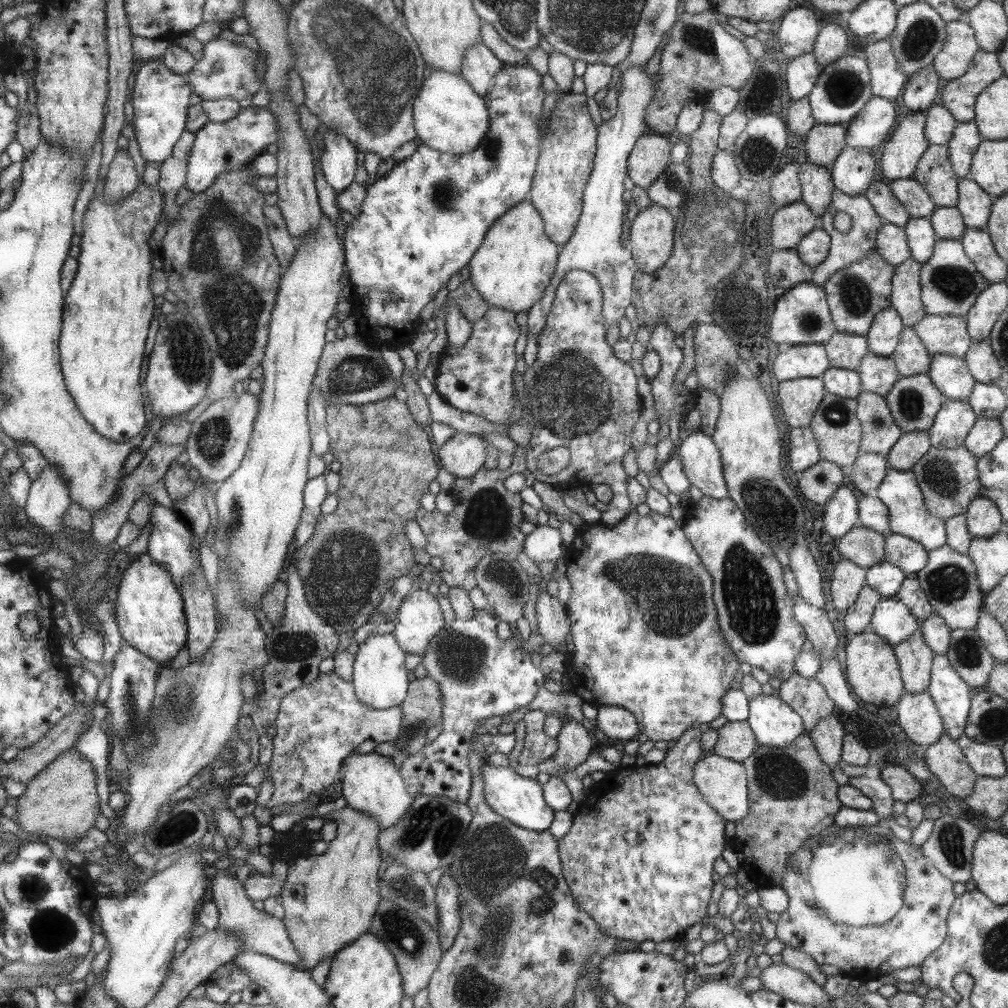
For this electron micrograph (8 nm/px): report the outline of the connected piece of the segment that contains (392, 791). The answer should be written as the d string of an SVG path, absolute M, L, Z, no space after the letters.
M375 752L350 753L341 766L339 795L347 800L348 806L354 807L356 811L368 813L379 822L379 825L389 828L401 819L415 799L413 795L408 796L407 786L404 786L405 782L402 782L400 773L390 757Z

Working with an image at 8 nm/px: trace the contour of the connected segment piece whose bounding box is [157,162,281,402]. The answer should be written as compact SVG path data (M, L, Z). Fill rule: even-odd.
M252 162L223 172L208 190L194 193L192 199L179 207L179 217L157 243L169 290L188 305L189 314L197 319L201 334L213 353L212 377L205 396L212 402L222 398L231 400L233 392L236 392L235 384L246 383L250 372L261 364L269 344L270 314L273 314L276 294L279 293L280 266L270 244L269 228L266 227L265 194L251 186L251 180L256 176Z

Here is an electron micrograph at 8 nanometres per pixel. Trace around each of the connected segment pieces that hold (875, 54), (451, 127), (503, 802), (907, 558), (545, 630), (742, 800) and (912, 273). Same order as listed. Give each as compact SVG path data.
M882 39L873 44L867 44L865 51L869 73L873 80L873 96L896 100L908 77L901 69L889 40Z
M445 70L428 71L421 93L414 101L414 122L420 144L452 155L472 152L488 133L488 104L464 77Z
M488 762L481 766L485 801L499 815L526 830L543 831L550 827L555 810L544 797L544 786L535 778L531 779L518 774L512 767L494 766Z
M889 532L886 539L886 561L906 574L918 574L928 565L929 551L906 535Z
M540 587L536 600L536 622L538 631L545 642L551 644L556 650L564 652L566 634L570 630L566 608L548 594L546 587Z
M716 753L703 756L694 765L693 782L696 783L698 790L704 795L705 801L714 807L714 810L726 820L736 822L748 814L748 772L745 770L744 763L724 758Z
M913 257L896 267L891 308L898 311L906 327L913 327L926 315L921 301L921 263Z

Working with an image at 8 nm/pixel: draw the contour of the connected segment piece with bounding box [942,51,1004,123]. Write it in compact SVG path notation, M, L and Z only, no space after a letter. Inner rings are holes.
M978 52L964 77L950 81L944 88L942 105L953 113L953 117L958 122L970 122L976 117L977 97L1002 76L1004 76L1004 70L1001 66L1000 55L994 52Z

